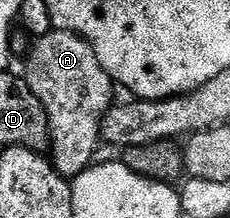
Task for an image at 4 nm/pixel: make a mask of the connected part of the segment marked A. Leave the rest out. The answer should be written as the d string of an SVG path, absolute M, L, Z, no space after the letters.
M53 29L32 45L22 76L49 118L50 160L60 174L71 179L93 162L92 157L101 142L101 121L113 106L116 85L88 41L76 33Z

